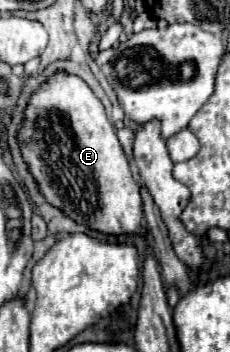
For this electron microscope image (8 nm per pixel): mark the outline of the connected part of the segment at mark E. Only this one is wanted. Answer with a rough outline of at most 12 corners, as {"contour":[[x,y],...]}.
{"contour":[[61,70],[17,142],[39,192],[107,236],[149,236],[101,100]]}

